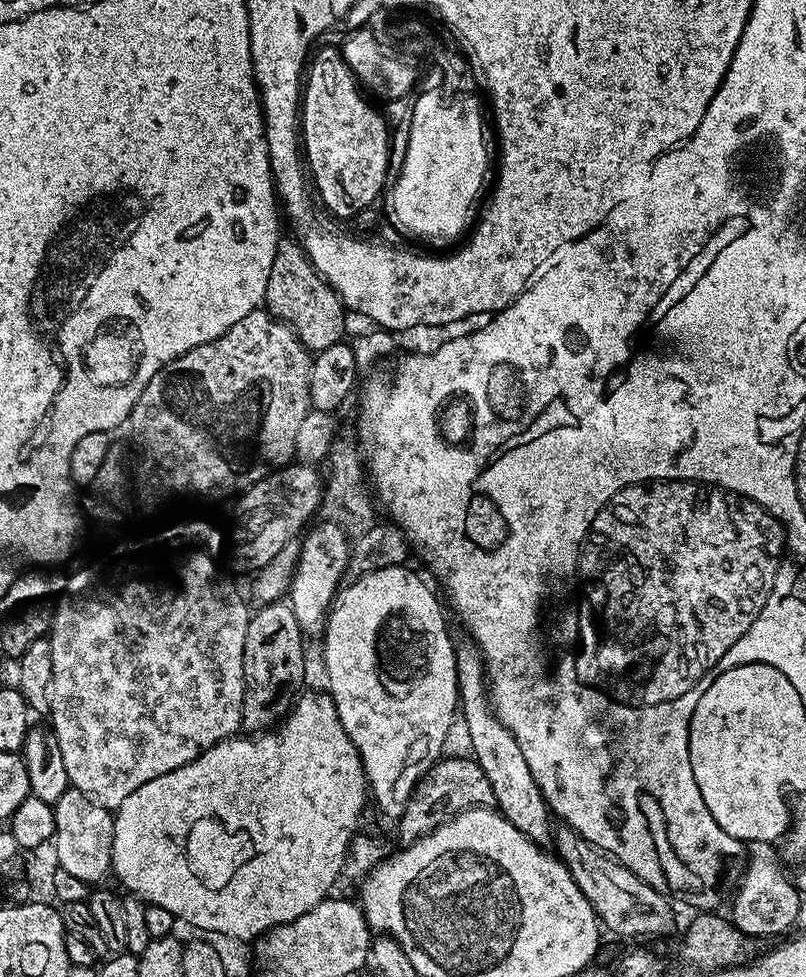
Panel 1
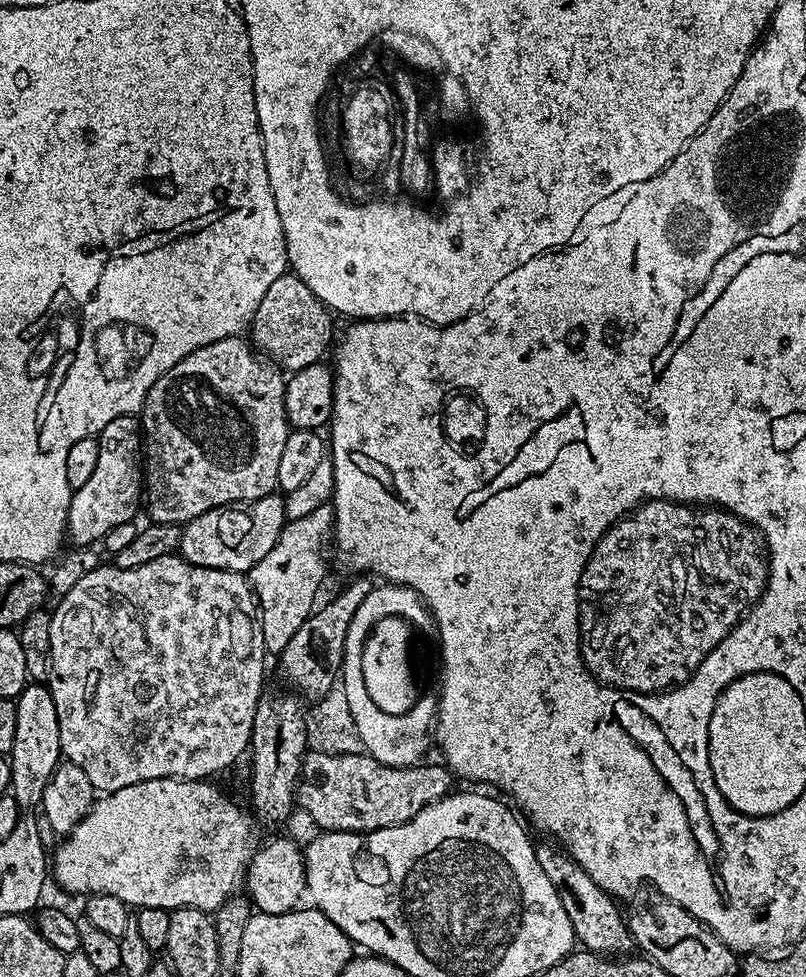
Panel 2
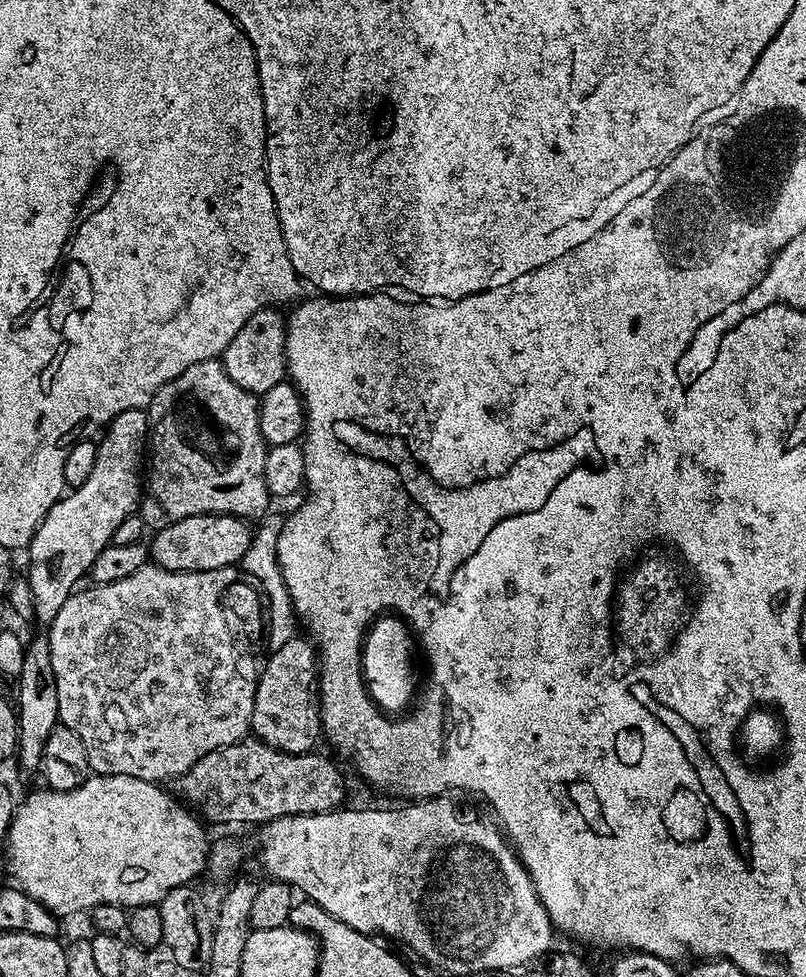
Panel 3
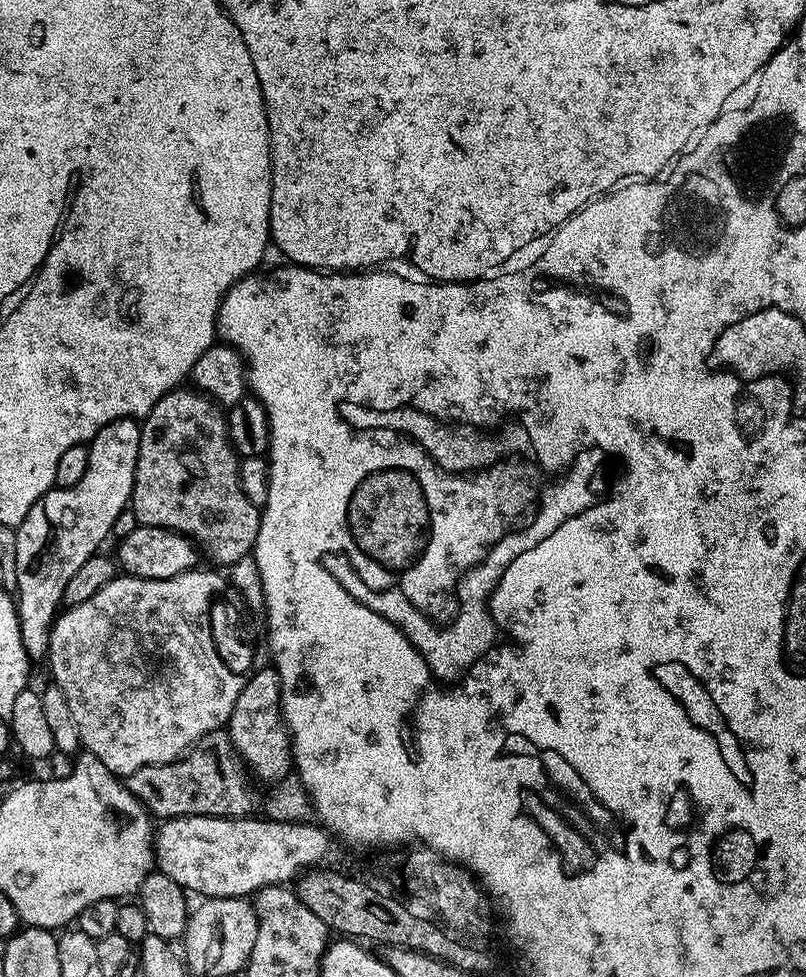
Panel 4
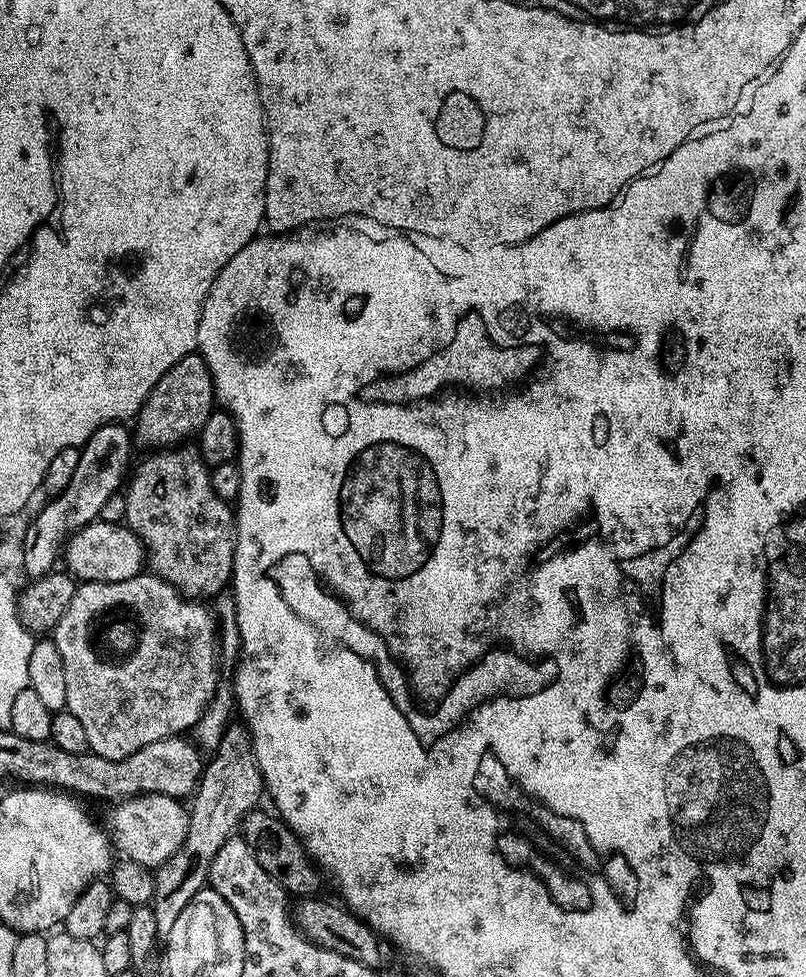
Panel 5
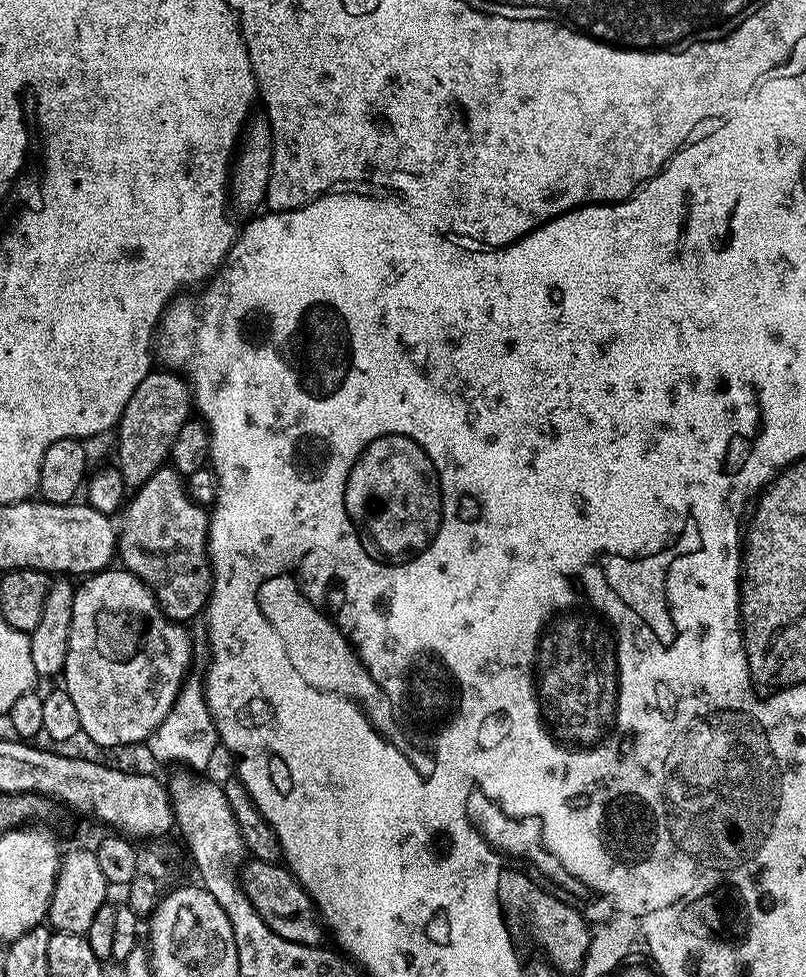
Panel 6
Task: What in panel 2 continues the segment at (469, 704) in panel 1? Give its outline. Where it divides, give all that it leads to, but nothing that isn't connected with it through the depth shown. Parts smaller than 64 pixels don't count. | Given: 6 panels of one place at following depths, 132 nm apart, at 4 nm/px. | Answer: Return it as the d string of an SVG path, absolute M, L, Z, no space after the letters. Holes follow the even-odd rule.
M544 840L536 844L535 857L538 866L553 882L562 898L562 906L569 915L571 928L576 941L585 951L600 955L625 956L635 949L635 940L630 935L627 921L615 904L615 899L601 890L592 878L564 850L551 841Z

